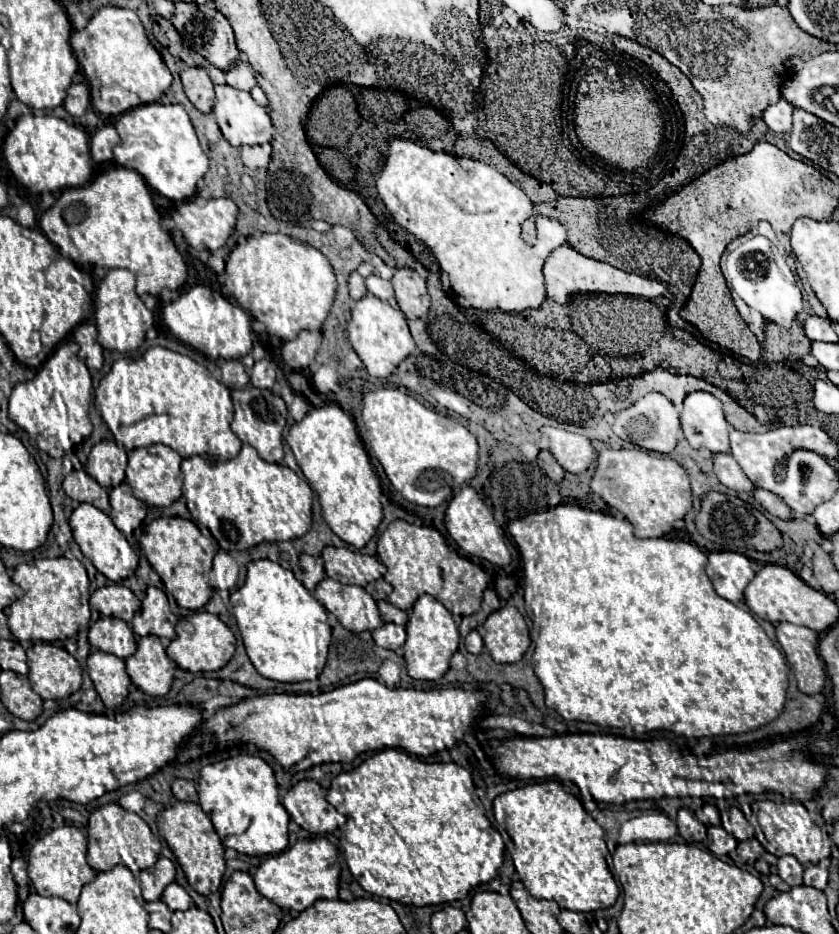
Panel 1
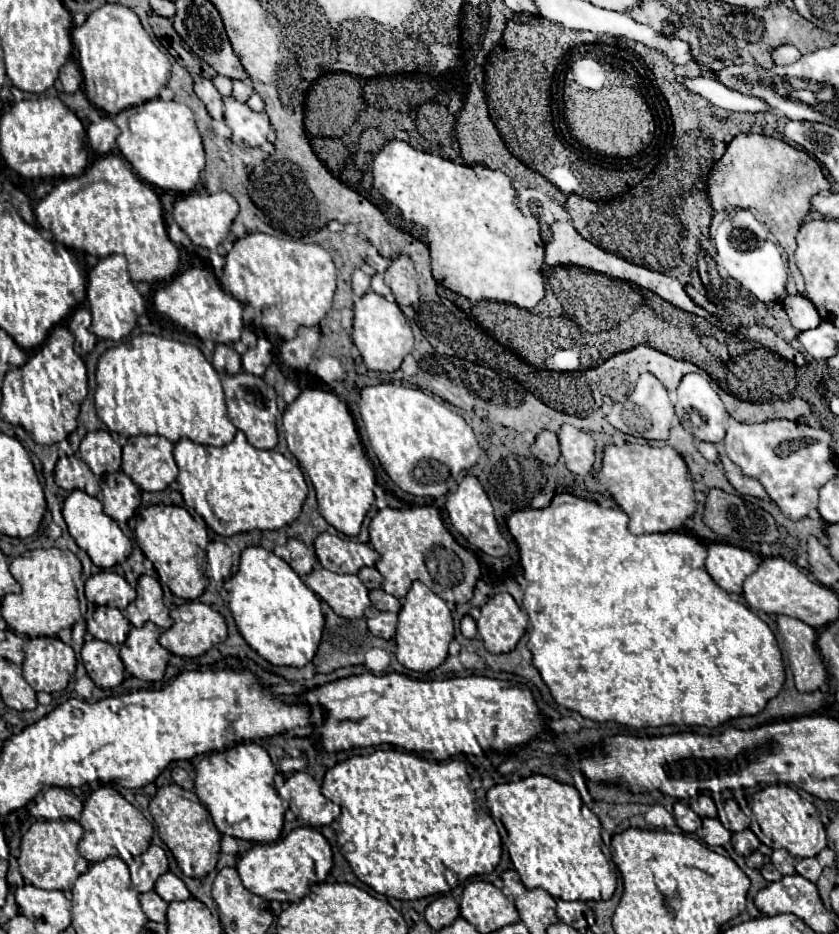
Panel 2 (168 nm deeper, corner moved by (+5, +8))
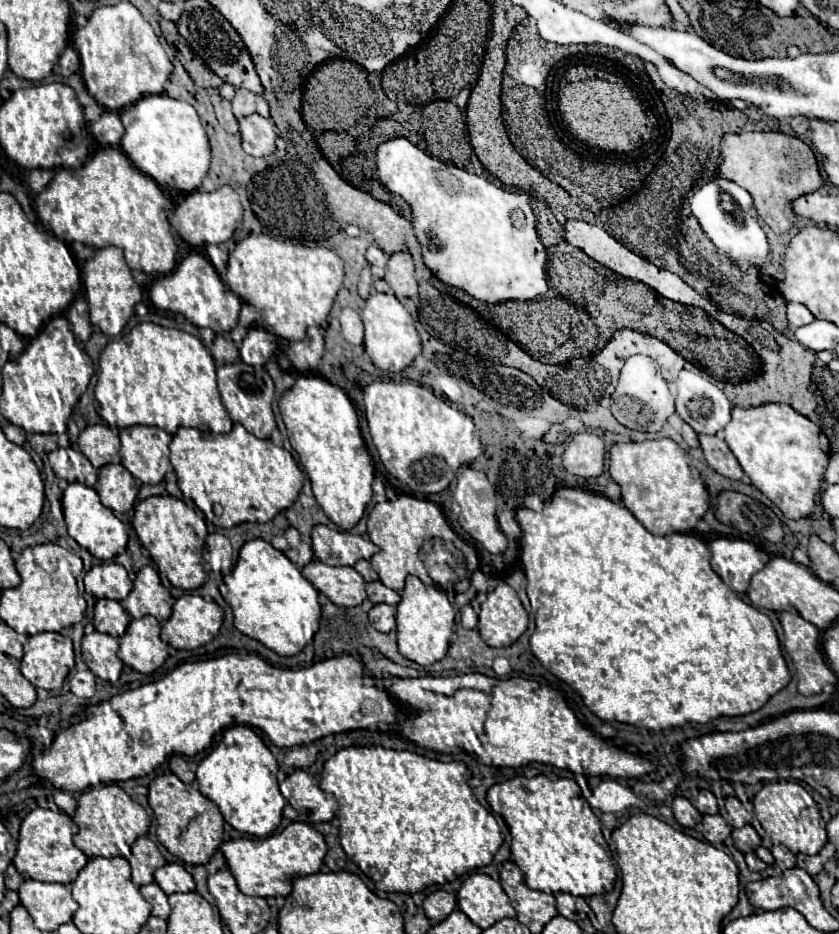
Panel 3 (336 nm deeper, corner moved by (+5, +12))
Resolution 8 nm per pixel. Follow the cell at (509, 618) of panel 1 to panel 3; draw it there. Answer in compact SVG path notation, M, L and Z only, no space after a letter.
M500 583L482 603L478 615L478 631L486 645L508 647L528 627L528 613L522 607L516 591Z

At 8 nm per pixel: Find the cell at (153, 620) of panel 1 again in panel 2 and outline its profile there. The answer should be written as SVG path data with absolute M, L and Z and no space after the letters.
M142 575L138 579L136 591L138 597L124 609L126 619L134 627L142 627L142 623L152 621L158 627L168 629L172 625L172 619L170 619L170 609L164 605L164 593L160 583L150 575Z

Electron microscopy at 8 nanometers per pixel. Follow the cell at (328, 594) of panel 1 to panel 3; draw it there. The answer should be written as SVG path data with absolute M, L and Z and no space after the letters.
M312 559L302 569L302 575L338 607L356 607L366 599L366 581L352 567L330 567Z

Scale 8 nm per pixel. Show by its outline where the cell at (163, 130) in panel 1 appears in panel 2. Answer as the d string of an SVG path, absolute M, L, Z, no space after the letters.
M152 99L138 107L120 111L114 121L120 127L116 145L140 179L160 189L172 189L180 193L190 193L198 185L200 173L204 169L204 147L196 129L194 113L186 105Z

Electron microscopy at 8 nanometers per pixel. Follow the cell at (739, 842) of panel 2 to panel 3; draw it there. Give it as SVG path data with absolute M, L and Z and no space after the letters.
M744 825L742 828L732 829L731 837L736 849L742 853L750 853L755 851L760 845L760 836L752 825Z

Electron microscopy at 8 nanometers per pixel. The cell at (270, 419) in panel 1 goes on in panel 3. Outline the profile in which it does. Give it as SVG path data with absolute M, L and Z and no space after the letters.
M242 361L218 367L218 389L222 395L222 403L230 413L232 421L242 423L252 435L258 439L270 439L270 433L276 429L272 401L274 401L274 383L270 375L262 367L250 367Z

